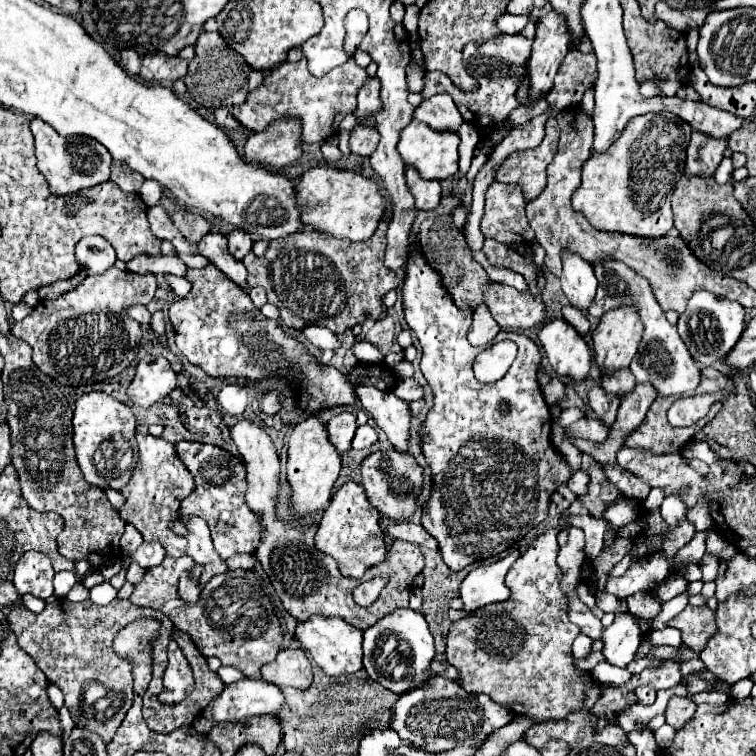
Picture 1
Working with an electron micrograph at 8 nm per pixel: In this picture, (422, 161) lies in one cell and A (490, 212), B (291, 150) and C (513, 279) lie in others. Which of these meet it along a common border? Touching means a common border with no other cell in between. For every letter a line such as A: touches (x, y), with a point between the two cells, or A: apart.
A: apart
B: apart
C: apart

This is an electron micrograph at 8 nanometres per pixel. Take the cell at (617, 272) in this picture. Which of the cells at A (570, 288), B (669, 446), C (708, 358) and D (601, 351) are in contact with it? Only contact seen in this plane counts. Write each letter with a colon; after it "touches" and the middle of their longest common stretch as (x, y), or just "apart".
A: touches (597, 286)
B: touches (662, 397)
C: touches (687, 347)
D: touches (639, 319)

